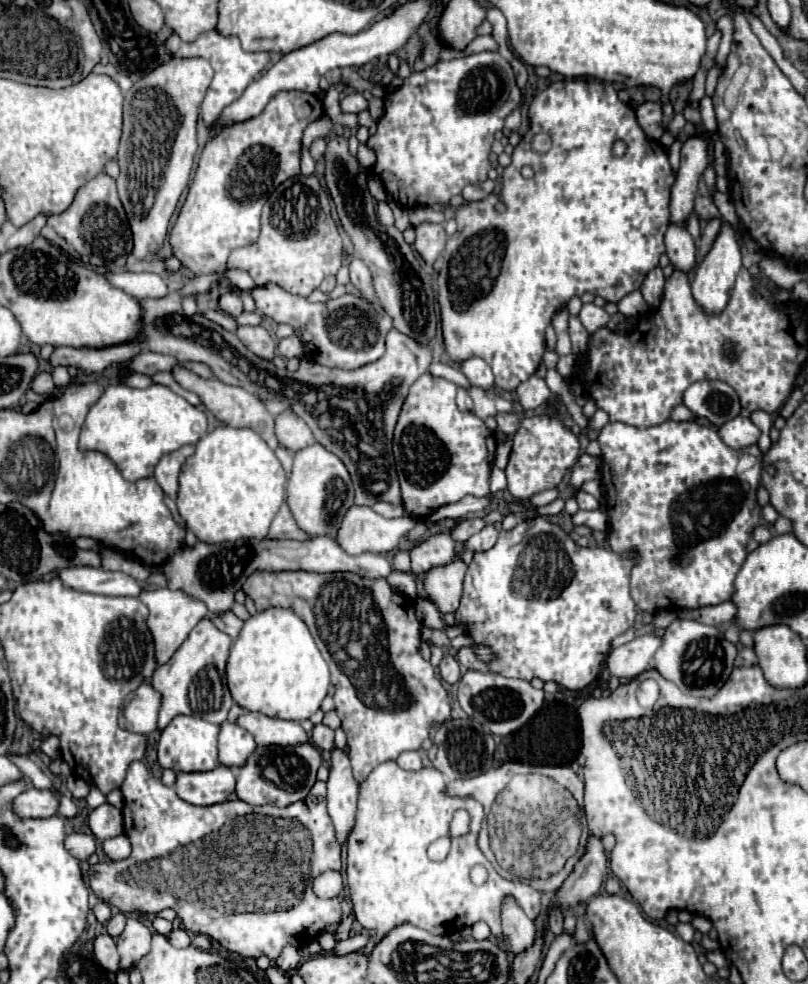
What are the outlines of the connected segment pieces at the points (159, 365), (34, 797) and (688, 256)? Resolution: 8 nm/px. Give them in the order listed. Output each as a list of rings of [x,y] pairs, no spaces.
[[[142,352],[138,354],[132,362],[130,368],[136,372],[142,372],[146,376],[154,376],[156,372],[164,372],[164,370],[172,370],[172,366],[178,364],[178,360],[174,356],[166,356],[166,354],[156,354],[156,352]]]
[[[28,788],[14,798],[14,814],[22,818],[50,818],[58,810],[58,798],[50,790]]]
[[[668,224],[668,230],[664,234],[666,254],[670,248],[670,262],[676,270],[690,272],[696,266],[696,246],[694,238],[688,234],[688,230],[680,224]]]

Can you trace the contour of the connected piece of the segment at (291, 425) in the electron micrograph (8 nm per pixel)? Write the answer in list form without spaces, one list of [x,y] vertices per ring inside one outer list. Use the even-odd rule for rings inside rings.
[[[286,410],[276,416],[276,436],[278,442],[290,452],[298,452],[316,442],[308,424],[302,418],[298,418],[292,410]]]

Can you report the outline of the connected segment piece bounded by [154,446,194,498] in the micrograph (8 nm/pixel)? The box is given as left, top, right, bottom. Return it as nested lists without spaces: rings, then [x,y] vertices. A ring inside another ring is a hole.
[[[182,446],[176,452],[170,452],[162,456],[162,460],[156,464],[154,470],[154,480],[160,484],[160,488],[170,496],[176,498],[178,492],[178,474],[188,456],[194,454],[194,446]]]

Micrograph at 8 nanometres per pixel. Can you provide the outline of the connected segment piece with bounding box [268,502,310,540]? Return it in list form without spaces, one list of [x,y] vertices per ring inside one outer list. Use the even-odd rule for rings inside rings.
[[[284,502],[280,506],[280,512],[276,514],[276,518],[272,520],[270,526],[270,534],[268,538],[290,538],[290,540],[310,540],[308,532],[302,532],[298,528],[298,524],[294,524],[294,516],[288,508],[288,504]]]

